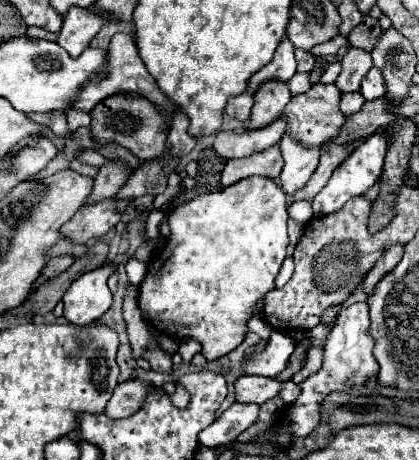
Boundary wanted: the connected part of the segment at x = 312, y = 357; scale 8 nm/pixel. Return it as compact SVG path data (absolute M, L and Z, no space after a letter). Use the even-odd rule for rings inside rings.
M313 347L307 351L306 354L306 363L301 371L297 372L291 377L291 381L295 384L300 384L303 382L309 375L317 372L322 366L323 359L323 348L322 347Z

